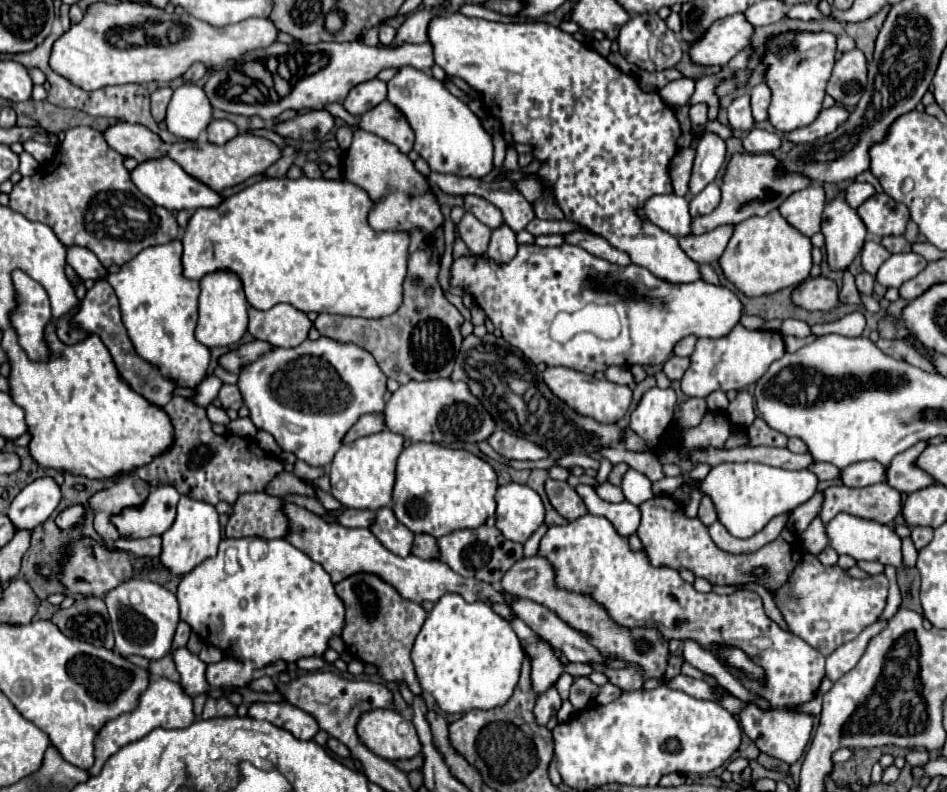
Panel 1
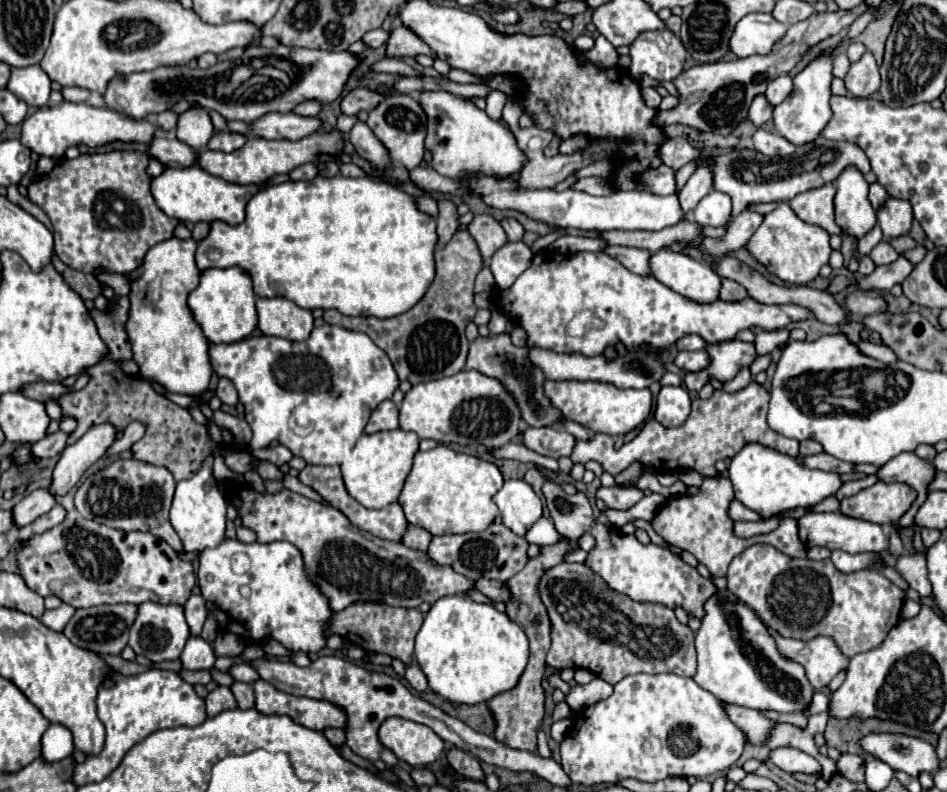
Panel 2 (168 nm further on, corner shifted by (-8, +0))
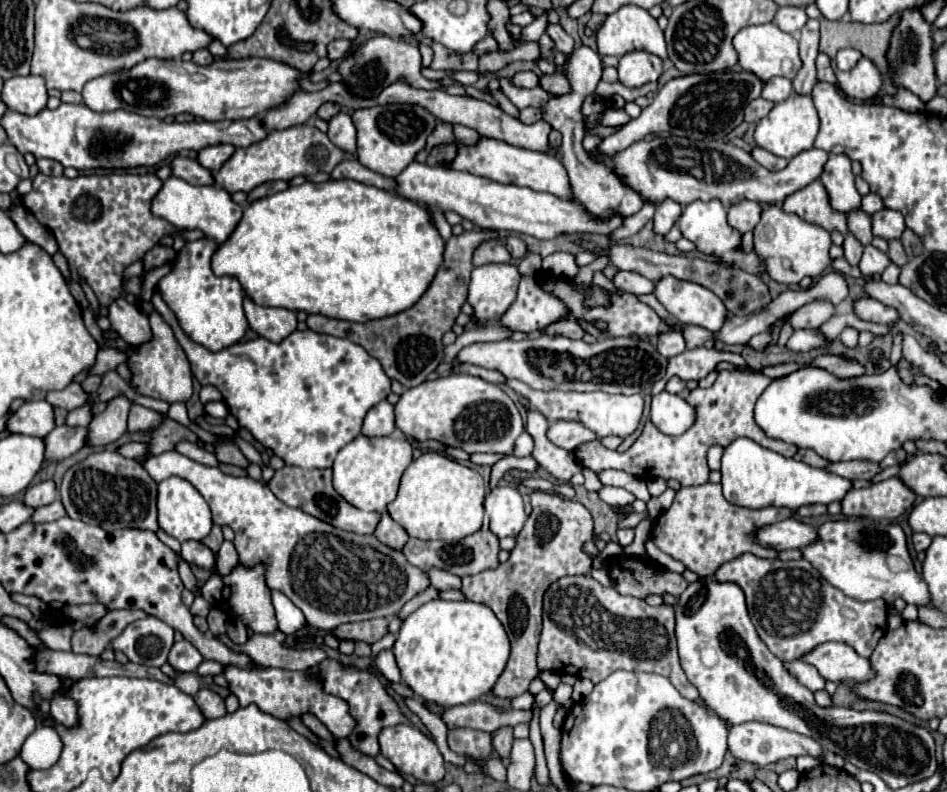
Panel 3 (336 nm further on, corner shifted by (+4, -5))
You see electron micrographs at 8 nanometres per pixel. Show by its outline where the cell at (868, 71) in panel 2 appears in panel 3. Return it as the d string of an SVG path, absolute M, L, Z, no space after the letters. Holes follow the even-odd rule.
M860 58L858 64L848 72L836 70L836 78L838 78L840 88L848 96L862 98L862 100L874 98L882 86L882 76L880 76L878 68L868 58Z

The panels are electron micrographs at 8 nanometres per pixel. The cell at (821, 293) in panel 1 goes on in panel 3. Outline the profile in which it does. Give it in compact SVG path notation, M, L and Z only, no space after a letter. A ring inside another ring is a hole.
M858 298L852 302L852 308L854 308L854 314L860 318L860 320L868 320L868 322L878 322L878 324L886 324L890 326L892 322L898 320L898 312L890 306L884 306L880 304L878 300L872 300L872 298Z

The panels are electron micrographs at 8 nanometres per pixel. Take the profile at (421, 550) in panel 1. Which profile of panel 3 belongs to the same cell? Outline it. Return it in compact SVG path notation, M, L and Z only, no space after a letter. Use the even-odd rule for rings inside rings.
M388 512L382 514L382 520L380 520L378 528L376 528L376 538L378 538L382 544L386 544L386 546L390 546L390 548L394 548L394 550L402 550L404 544L410 540L410 536L404 532L404 528L402 528L400 524L396 524L396 522L388 516Z

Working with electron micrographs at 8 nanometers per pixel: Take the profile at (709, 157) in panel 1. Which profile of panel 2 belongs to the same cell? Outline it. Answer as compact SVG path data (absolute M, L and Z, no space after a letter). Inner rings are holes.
M704 165L704 167L698 167L696 173L688 179L688 183L682 187L682 191L678 193L678 201L680 201L680 207L684 213L692 211L698 201L708 195L712 191L712 167Z

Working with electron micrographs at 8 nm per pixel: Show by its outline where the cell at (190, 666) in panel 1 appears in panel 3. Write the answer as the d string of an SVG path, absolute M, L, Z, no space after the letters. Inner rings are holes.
M188 640L176 642L168 656L168 664L178 672L194 672L202 664L202 660L202 654Z

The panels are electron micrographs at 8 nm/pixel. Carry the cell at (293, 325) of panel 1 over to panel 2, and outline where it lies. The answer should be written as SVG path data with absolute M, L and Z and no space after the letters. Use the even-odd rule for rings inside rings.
M284 297L256 299L256 309L258 327L264 335L274 335L290 341L304 341L314 329L312 313Z

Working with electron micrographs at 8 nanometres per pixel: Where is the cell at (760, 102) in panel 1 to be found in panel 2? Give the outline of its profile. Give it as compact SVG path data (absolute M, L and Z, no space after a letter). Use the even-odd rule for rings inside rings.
M786 73L786 75L780 75L780 77L776 77L770 85L768 85L768 89L766 89L766 97L768 97L768 101L772 103L772 105L780 105L790 93L792 93L792 77Z

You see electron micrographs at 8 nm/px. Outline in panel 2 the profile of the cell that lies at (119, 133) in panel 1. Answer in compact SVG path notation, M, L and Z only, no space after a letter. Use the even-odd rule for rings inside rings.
M156 137L150 143L150 155L166 167L194 167L198 165L198 153L178 139Z

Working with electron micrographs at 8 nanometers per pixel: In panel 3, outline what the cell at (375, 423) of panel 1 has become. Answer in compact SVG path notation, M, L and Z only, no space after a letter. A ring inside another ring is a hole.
M386 400L372 406L364 418L362 434L364 436L390 436L396 430L394 426L394 406Z

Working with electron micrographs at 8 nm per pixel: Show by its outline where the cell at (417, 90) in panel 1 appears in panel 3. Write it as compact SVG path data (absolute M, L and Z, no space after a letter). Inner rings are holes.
M438 120L436 128L428 136L426 150L430 152L436 144L440 144L440 140L456 140L456 144L460 144L460 152L456 152L456 160L452 160L454 170L466 170L466 172L472 172L472 174L478 174L478 176L484 176L502 184L528 186L538 192L550 192L558 198L574 198L570 192L566 168L556 156L548 156L544 152L532 152L526 148L512 148L510 144L504 144L504 140L488 140L484 136L476 144L468 146L454 136L452 124L444 124Z

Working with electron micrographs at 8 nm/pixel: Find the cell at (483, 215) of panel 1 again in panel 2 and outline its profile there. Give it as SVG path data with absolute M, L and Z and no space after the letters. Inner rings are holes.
M504 219L502 227L504 227L504 231L506 231L506 235L508 235L510 241L522 241L524 227L516 219Z

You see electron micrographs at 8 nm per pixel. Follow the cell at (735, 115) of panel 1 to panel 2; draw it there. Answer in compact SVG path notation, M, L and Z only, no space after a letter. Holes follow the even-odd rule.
M758 95L756 99L754 99L754 103L752 103L752 107L750 107L750 111L748 111L748 117L750 117L750 121L754 123L754 125L762 125L762 123L766 123L766 121L770 121L772 119L772 105L768 103L768 99L764 97L764 95Z

